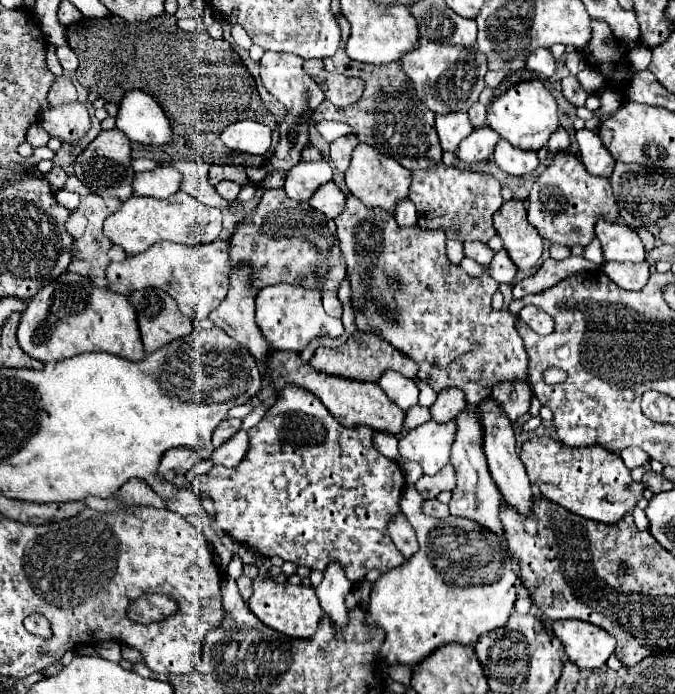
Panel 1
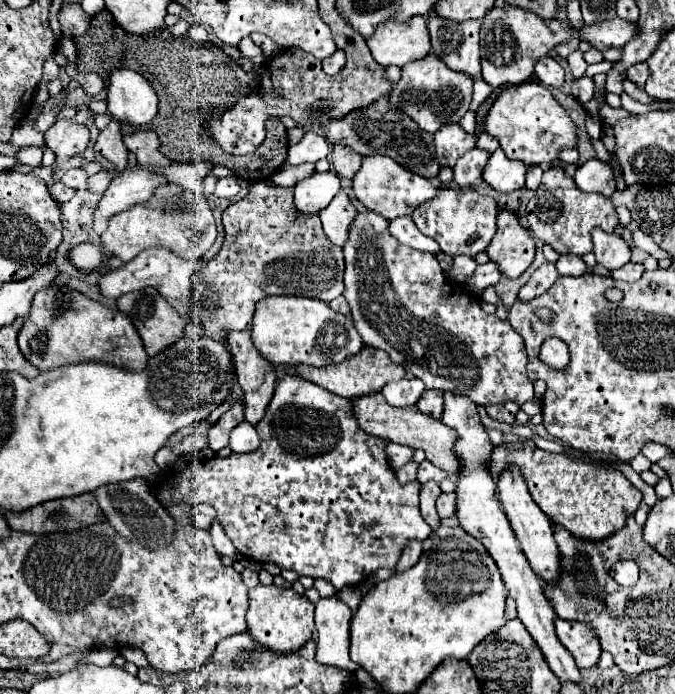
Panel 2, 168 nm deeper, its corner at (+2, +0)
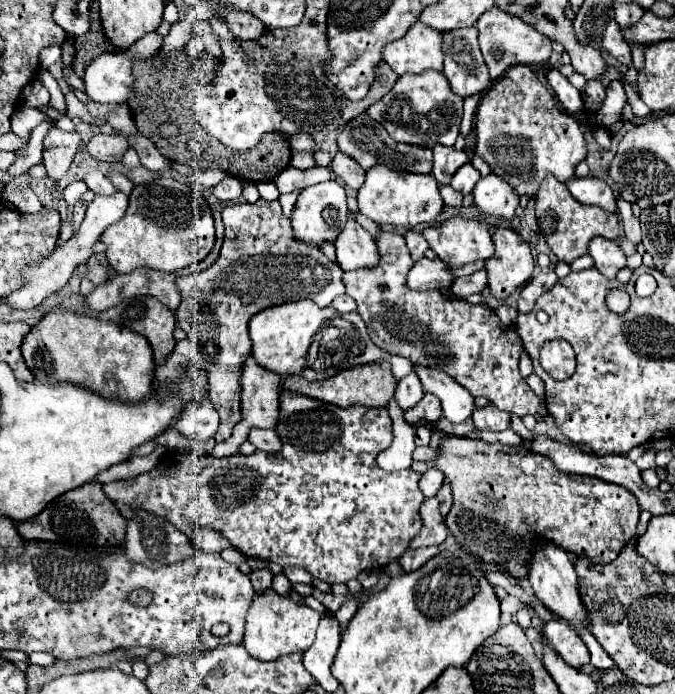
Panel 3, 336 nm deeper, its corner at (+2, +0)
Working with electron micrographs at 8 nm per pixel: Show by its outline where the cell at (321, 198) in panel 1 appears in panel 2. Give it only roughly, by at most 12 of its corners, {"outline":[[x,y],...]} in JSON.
{"outline":[[343,190],[319,216],[333,246],[343,248],[357,208]]}

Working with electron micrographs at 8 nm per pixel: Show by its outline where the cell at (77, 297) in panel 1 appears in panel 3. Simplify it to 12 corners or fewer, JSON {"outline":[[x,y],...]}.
{"outline":[[49,308],[23,340],[39,382],[139,402],[145,336]]}

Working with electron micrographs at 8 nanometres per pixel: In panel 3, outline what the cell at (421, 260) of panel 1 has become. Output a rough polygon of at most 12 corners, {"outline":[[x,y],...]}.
{"outline":[[405,238],[343,276],[371,342],[539,418],[495,310],[407,286]]}

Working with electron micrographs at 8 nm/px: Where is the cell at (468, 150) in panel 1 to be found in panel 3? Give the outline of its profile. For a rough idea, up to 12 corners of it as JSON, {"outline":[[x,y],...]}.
{"outline":[[471,162],[453,174],[451,186],[469,194],[481,178]]}

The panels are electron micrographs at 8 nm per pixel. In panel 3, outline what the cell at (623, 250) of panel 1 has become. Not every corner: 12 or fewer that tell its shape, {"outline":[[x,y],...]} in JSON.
{"outline":[[595,236],[589,254],[607,278],[625,268],[615,240]]}

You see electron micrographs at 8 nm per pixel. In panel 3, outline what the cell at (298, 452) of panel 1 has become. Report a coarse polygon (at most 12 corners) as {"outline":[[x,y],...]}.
{"outline":[[281,392],[279,452],[105,484],[327,584],[421,532],[387,408]]}

